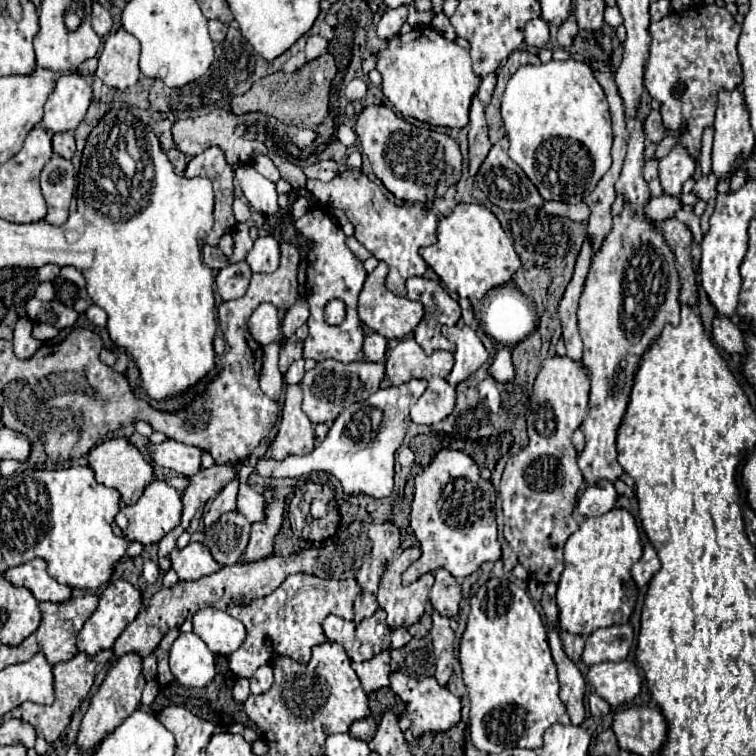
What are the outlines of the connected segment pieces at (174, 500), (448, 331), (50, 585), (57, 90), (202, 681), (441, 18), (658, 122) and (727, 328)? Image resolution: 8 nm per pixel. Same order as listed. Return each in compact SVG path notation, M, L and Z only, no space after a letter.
M152 480L136 504L120 508L116 516L116 524L124 530L124 534L130 540L140 542L142 546L150 546L154 542L160 542L162 536L166 536L172 528L176 528L180 524L180 516L182 516L180 492L172 488L166 480Z
M443 326L442 334L456 344L456 352L454 352L456 362L452 372L446 376L446 380L450 386L458 386L488 360L488 352L470 326L462 326L462 328Z
M34 558L16 568L8 568L6 578L16 586L26 586L40 602L68 602L72 598L72 588L68 588L68 584L56 582L46 572L46 562L42 558Z
M70 70L68 74L60 76L44 106L44 130L52 134L74 132L86 116L90 98L90 84L80 72Z
M180 632L170 650L170 670L178 684L202 688L216 674L216 656L194 632Z
M440 12L438 16L434 16L432 18L432 24L430 24L432 28L436 28L446 40L452 40L452 36L456 36L456 32L454 32L454 28L452 28L452 24L450 24L450 20Z
M652 110L648 114L648 118L644 120L644 130L646 130L646 138L654 144L658 144L666 136L666 128L662 126L662 116L658 110Z
M716 316L712 322L712 340L730 354L744 354L744 336L738 324L726 316Z

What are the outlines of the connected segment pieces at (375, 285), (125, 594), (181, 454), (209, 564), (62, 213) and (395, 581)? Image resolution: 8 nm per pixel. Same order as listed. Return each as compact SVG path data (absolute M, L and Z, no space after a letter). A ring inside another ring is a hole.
M380 262L376 266L376 270L368 274L368 278L364 282L364 288L360 292L360 300L358 300L358 316L360 316L360 320L368 328L372 328L374 332L386 336L388 340L392 340L392 338L404 338L404 336L408 336L418 326L418 322L424 316L424 308L422 308L420 302L412 302L412 300L408 300L404 296L392 294L384 286L386 274L388 274L388 266L384 262Z
M110 580L108 588L104 590L98 610L90 616L90 620L84 624L84 628L78 634L78 650L86 652L88 656L96 656L98 652L112 648L116 638L124 632L124 628L138 616L142 606L142 596L140 590L134 588L130 582L126 580Z
M166 440L162 444L152 444L152 460L178 474L194 476L202 468L202 450L176 440Z
M190 542L184 548L174 548L170 552L170 562L180 580L198 580L220 570L220 564L212 558L208 546L202 542Z
M54 154L40 176L40 186L48 204L48 214L44 220L48 224L60 226L68 218L68 206L74 196L74 184L76 174L72 162Z
M402 554L398 560L394 560L380 582L378 588L378 604L388 614L388 626L392 630L396 628L408 628L414 622L420 620L424 612L425 604L429 600L429 588L423 578L402 586L402 570L406 570L408 564L412 564L414 558L408 558L410 554ZM408 558L408 560L406 560Z

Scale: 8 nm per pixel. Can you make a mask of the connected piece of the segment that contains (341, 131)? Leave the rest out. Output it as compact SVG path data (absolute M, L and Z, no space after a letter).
M340 125L336 130L336 138L345 146L349 147L356 141L356 134L351 127Z

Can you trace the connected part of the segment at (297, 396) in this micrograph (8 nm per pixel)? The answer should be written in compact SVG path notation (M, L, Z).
M300 384L288 386L278 434L270 444L266 458L284 460L286 456L292 456L292 454L304 456L314 450L314 426L310 418L302 412L300 404L302 404Z

